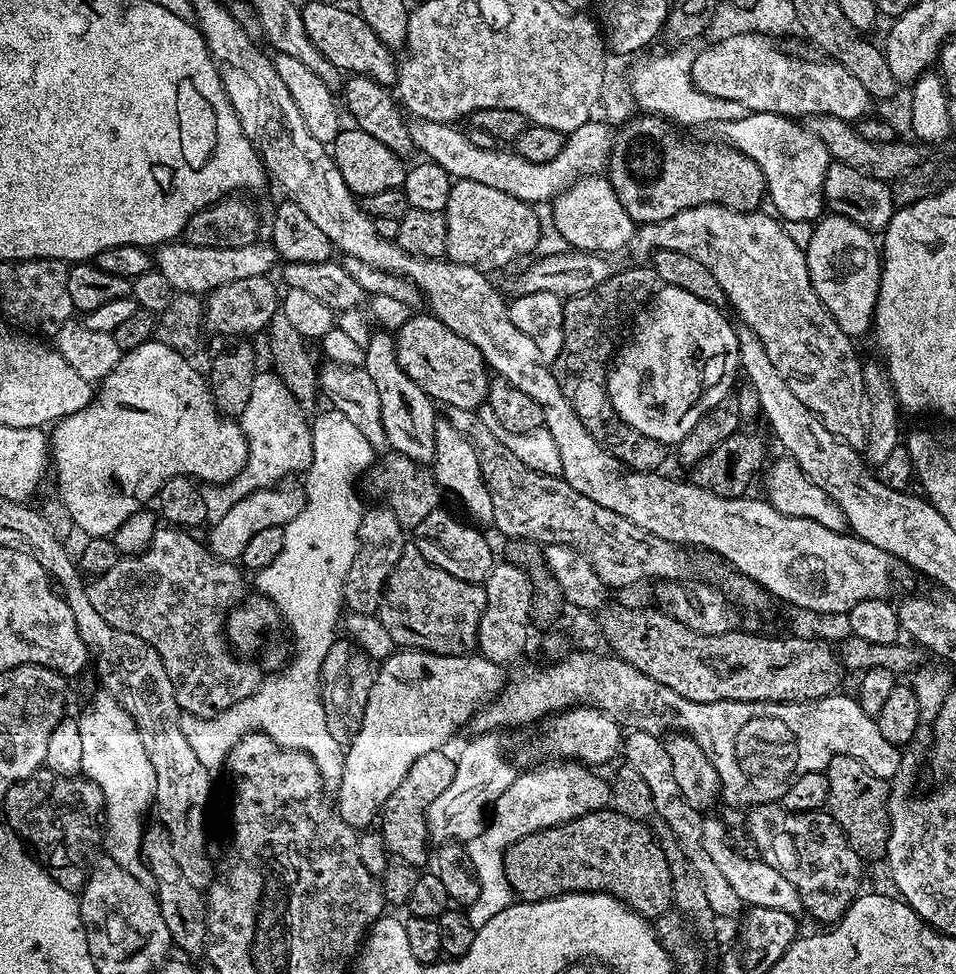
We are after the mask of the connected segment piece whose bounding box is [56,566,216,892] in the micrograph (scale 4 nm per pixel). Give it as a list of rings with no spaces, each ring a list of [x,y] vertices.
[[[78,566],[72,570],[58,572],[56,578],[64,586],[63,598],[67,602],[67,605],[70,606],[71,614],[74,615],[74,622],[78,625],[78,634],[81,635],[83,644],[94,655],[94,666],[96,662],[96,672],[103,685],[103,691],[120,700],[127,713],[134,719],[145,750],[147,750],[153,768],[156,770],[157,794],[154,811],[156,810],[159,818],[167,824],[171,832],[170,852],[179,870],[177,873],[182,880],[189,882],[193,888],[201,892],[206,892],[216,882],[214,866],[208,862],[204,818],[201,815],[204,806],[210,798],[210,772],[206,768],[207,763],[201,759],[195,745],[193,743],[192,745],[190,744],[182,730],[182,719],[184,718],[177,704],[174,688],[172,682],[170,682],[170,676],[166,672],[165,664],[162,662],[158,652],[146,643],[144,639],[139,638],[136,634],[129,634],[110,626],[98,614],[98,610],[94,610],[89,600],[87,583],[80,573]]]

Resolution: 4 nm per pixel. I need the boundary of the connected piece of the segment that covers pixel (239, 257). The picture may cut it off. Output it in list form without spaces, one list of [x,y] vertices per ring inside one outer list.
[[[175,240],[161,245],[154,254],[155,269],[169,279],[170,286],[177,293],[188,292],[199,296],[228,282],[269,275],[279,260],[277,250],[266,240],[257,240],[242,247],[198,247],[183,240]]]

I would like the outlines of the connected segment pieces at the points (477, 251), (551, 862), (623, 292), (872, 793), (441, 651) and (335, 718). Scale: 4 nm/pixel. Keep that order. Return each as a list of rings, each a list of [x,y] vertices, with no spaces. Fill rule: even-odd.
[[[469,180],[455,181],[450,190],[450,202],[443,210],[444,221],[446,222],[446,256],[453,264],[461,264],[462,266],[470,266],[471,268],[478,268],[485,274],[492,274],[495,268],[504,268],[507,264],[515,262],[519,256],[524,256],[536,243],[540,240],[540,220],[536,217],[537,209],[531,204],[527,204],[525,200],[520,200],[517,196],[506,194],[502,190],[494,190],[494,186],[482,186],[482,182],[470,182]]]
[[[601,810],[582,814],[565,824],[526,834],[504,852],[504,873],[513,893],[521,901],[552,900],[570,892],[600,892],[613,896],[645,918],[655,918],[673,907],[670,866],[651,830],[621,812]]]
[[[621,267],[613,276],[606,278],[606,282],[594,286],[594,290],[569,296],[563,301],[564,341],[562,350],[554,362],[554,371],[562,386],[562,394],[566,394],[578,418],[582,418],[582,426],[590,430],[593,438],[626,467],[633,468],[636,472],[654,472],[667,458],[669,449],[660,440],[634,430],[634,426],[628,425],[619,417],[608,397],[606,383],[606,369],[613,355],[612,343],[619,338],[624,323],[626,328],[629,321],[662,286],[653,268],[636,267],[640,268]]]
[[[835,756],[826,769],[828,777],[827,811],[838,822],[844,831],[844,837],[850,846],[865,861],[871,862],[885,855],[888,850],[888,834],[890,821],[888,819],[888,797],[890,795],[889,781],[878,778],[849,756]]]
[[[405,546],[402,558],[398,558],[398,566],[394,566],[388,585],[384,587],[378,617],[394,644],[401,649],[433,652],[436,656],[467,656],[475,653],[478,648],[476,639],[482,610],[486,610],[486,590],[483,584],[454,578],[454,574],[446,574],[446,570],[438,570],[438,566],[426,562],[415,546]]]
[[[336,638],[321,666],[320,687],[326,714],[327,729],[336,742],[347,746],[362,726],[366,700],[374,679],[374,661],[351,638]]]

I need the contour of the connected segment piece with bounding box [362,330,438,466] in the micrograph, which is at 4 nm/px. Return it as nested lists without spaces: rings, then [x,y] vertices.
[[[373,331],[369,344],[363,347],[364,363],[363,367],[370,374],[374,386],[378,389],[378,398],[382,402],[382,428],[386,430],[388,448],[400,455],[405,455],[414,463],[423,466],[431,465],[436,451],[434,450],[434,426],[438,419],[437,405],[398,366],[398,354],[396,353],[395,339],[387,331]]]

